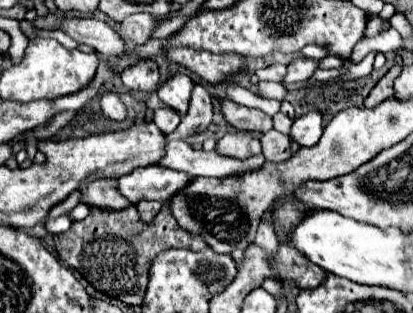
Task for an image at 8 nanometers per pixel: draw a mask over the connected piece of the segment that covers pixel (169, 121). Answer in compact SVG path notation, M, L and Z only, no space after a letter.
M171 108L155 110L155 118L153 118L153 122L159 126L159 130L163 134L171 134L177 128L179 120L181 120L181 116L175 110L171 110Z

